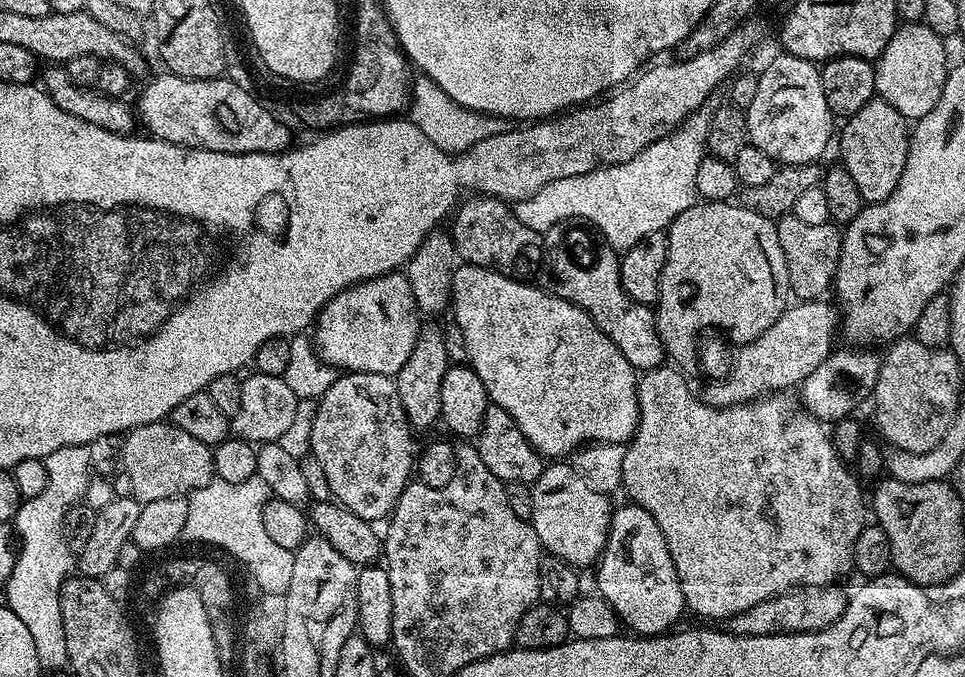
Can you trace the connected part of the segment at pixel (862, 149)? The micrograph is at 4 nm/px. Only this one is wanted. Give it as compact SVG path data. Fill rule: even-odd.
M874 98L862 106L853 116L843 121L844 129L839 129L840 156L842 167L858 185L858 194L870 204L885 200L898 184L898 178L906 166L908 153L909 121L905 120L894 106L879 98Z

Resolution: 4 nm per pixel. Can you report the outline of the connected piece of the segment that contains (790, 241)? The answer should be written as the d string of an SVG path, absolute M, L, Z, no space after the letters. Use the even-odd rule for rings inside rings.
M790 214L776 220L776 229L778 242L782 242L782 254L786 254L788 287L791 295L800 302L823 297L824 291L827 288L829 291L834 284L836 265L840 258L841 229L832 222L814 226Z

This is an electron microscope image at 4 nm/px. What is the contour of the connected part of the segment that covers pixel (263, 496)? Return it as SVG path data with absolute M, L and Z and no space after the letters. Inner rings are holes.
M257 475L242 484L231 484L215 477L206 486L188 493L186 497L191 509L186 514L187 535L196 540L212 540L232 549L232 552L251 565L252 572L255 572L265 588L279 591L288 584L288 577L294 570L294 558L293 552L275 545L262 526L260 515L269 496L268 489Z

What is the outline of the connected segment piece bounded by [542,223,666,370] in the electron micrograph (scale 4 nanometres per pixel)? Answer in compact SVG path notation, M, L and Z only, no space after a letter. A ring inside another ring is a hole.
M558 223L543 233L544 260L546 268L548 264L553 278L556 279L555 291L564 300L569 300L574 306L590 314L590 318L604 331L606 338L610 338L610 342L614 342L614 346L622 350L622 355L632 368L647 370L661 367L666 357L662 342L658 338L655 311L647 304L634 302L634 298L630 298L630 294L622 290L620 256L617 249L604 246L596 260L592 256L579 260L580 248L576 244L584 240L584 232L580 228L583 227Z

